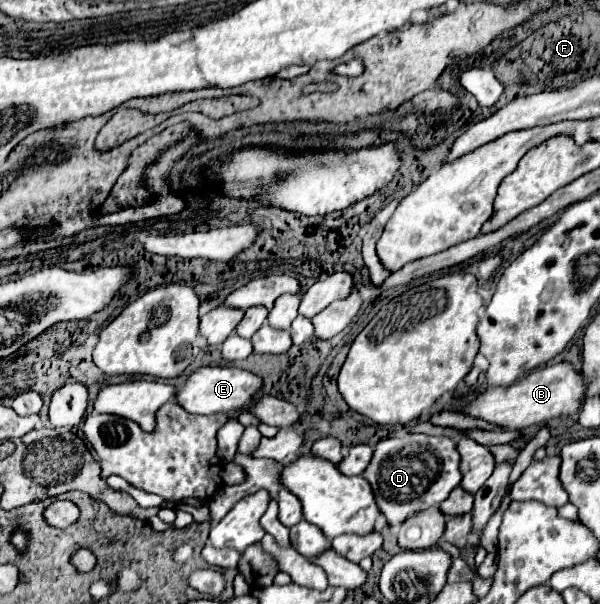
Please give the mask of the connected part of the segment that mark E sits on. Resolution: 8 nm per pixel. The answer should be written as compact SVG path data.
M202 366L194 370L186 384L176 390L176 402L188 410L190 414L216 414L216 412L232 412L238 408L246 408L252 402L254 392L262 386L262 380L248 370L240 368L220 368L220 366Z

